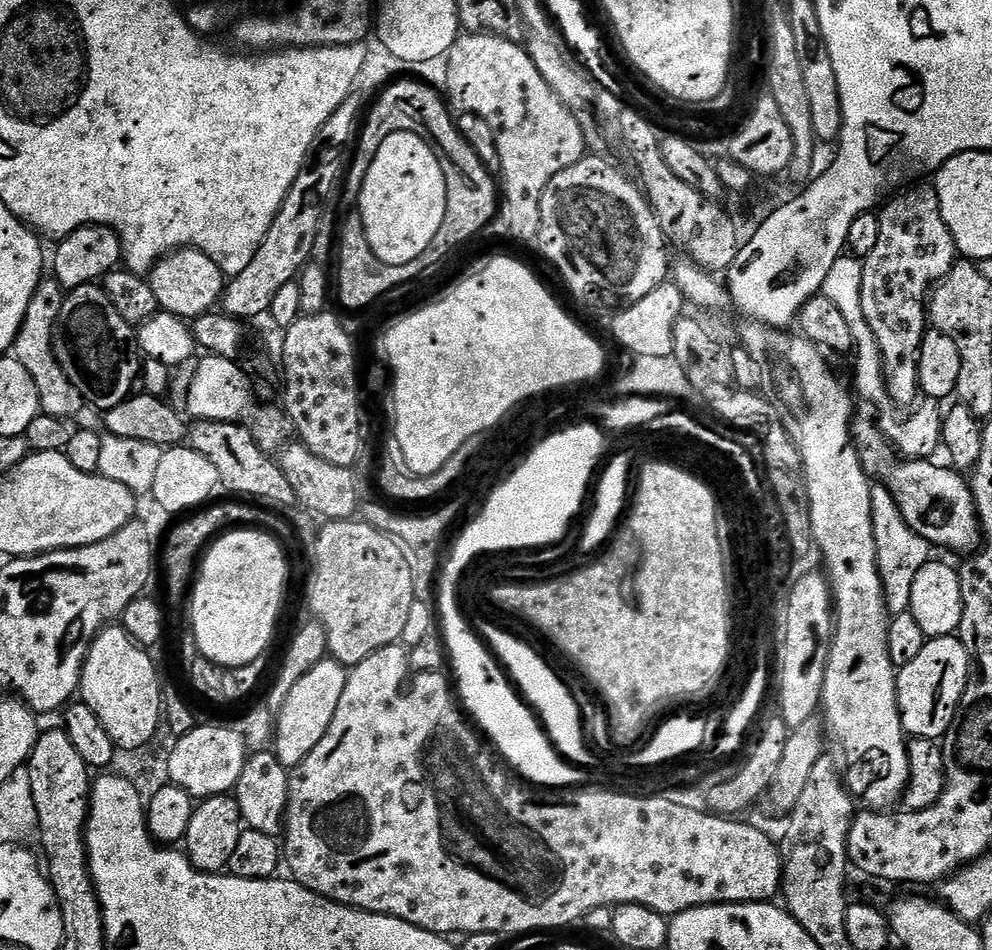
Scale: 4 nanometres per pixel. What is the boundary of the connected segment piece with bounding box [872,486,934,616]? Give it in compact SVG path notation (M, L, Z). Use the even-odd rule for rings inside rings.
M883 486L873 487L872 490L872 521L874 522L874 542L876 543L876 557L878 570L884 587L884 601L892 616L908 611L910 606L910 590L914 587L914 577L918 570L926 566L933 555L933 545L926 542L926 538L919 536L908 525L898 502L891 492Z

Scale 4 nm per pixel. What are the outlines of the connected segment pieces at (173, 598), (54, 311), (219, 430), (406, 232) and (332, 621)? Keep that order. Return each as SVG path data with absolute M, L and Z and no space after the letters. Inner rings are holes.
M252 502L216 503L209 503L191 514L185 515L181 519L184 521L174 525L164 540L164 588L168 591L169 602L176 608L182 607L183 604L185 607L186 597L189 595L190 585L193 583L194 573L197 571L202 553L209 547L210 541L219 537L225 530L232 530L237 526L244 530L263 530L281 542L287 542L292 536L291 526L282 517L267 512L267 510L272 511L267 507L257 506ZM255 506L260 508L255 508Z
M55 278L41 279L30 298L30 306L26 310L26 318L16 335L14 356L18 362L26 366L27 373L34 378L40 399L40 411L48 416L72 418L78 405L76 387L66 378L58 358L52 352L52 343L56 333L56 323L62 314L66 290Z
M197 420L187 429L186 444L214 465L214 470L218 470L221 485L225 489L228 487L230 491L237 492L240 495L237 497L255 498L269 505L297 503L294 490L290 490L290 482L286 482L286 474L282 474L279 463L269 453L263 452L243 424Z
M412 132L390 134L390 138L378 146L378 154L374 154L370 170L366 170L358 215L364 223L370 250L390 266L406 266L406 262L414 262L422 250L431 248L434 234L438 234L442 218L446 218L446 178L440 156L432 146Z
M363 519L329 520L319 526L320 533L312 544L312 565L308 568L308 608L316 615L315 623L326 630L328 656L339 664L355 666L370 658L374 650L401 639L410 606L417 599L412 567L399 540L365 524Z

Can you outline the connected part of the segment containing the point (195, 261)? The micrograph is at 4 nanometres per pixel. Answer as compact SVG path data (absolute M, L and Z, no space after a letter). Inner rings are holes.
M182 248L169 252L156 263L150 273L150 283L163 311L179 316L185 322L205 316L223 301L226 277L213 257L202 254L196 248Z

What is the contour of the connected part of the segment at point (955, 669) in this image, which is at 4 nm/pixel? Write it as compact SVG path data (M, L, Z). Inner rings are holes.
M959 635L933 636L925 639L921 652L910 666L896 674L896 697L900 707L900 721L909 737L939 741L948 732L960 699L968 685L970 653Z

